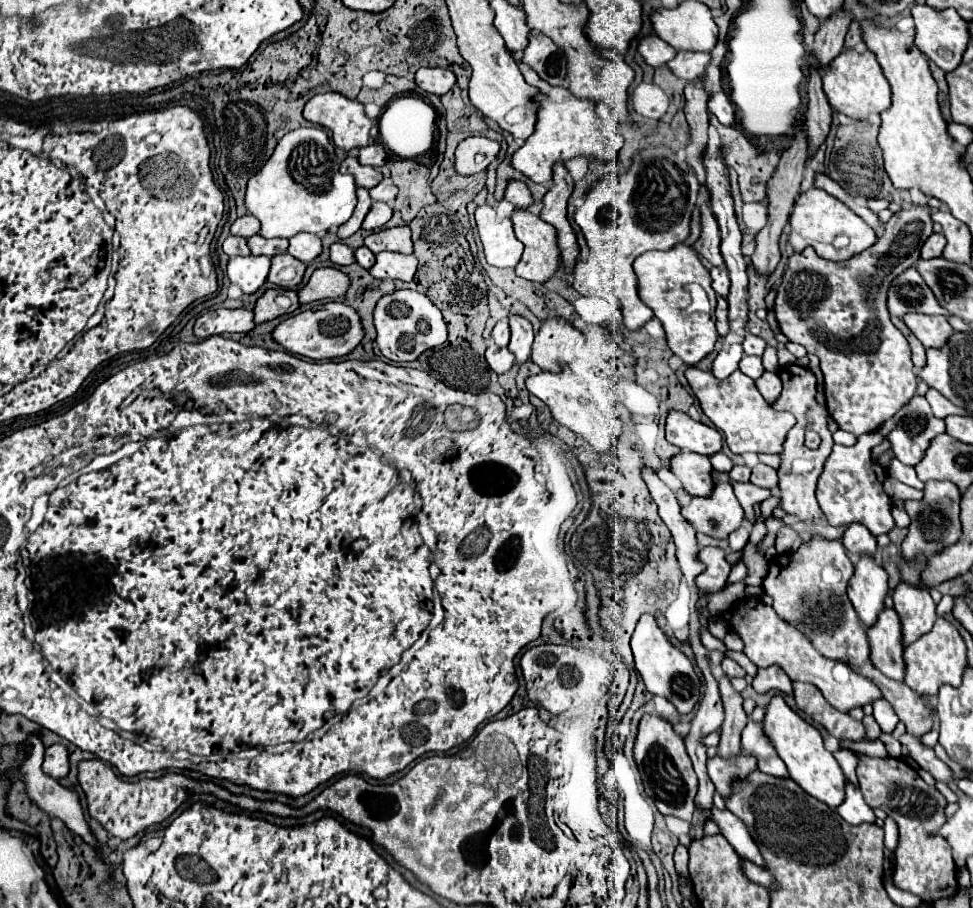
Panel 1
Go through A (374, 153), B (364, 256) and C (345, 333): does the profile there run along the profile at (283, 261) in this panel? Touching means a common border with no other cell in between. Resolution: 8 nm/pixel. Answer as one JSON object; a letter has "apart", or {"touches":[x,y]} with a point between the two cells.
{"A":"apart","B":"apart","C":"apart"}

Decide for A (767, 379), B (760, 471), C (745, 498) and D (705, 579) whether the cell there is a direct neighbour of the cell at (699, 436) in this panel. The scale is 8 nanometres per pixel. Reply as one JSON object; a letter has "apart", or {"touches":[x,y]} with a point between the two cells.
{"A":"apart","B":"apart","C":"apart","D":"apart"}

